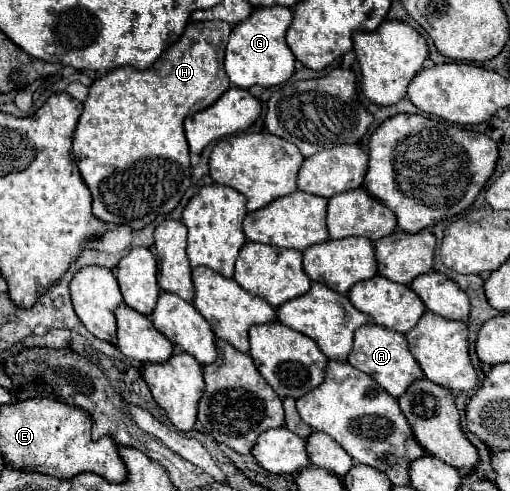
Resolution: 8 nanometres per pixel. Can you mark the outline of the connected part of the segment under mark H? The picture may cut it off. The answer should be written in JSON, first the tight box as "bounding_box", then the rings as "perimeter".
{"bounding_box":[73,22,231,230],"perimeter":[[[189,22],[179,42],[167,48],[151,68],[135,70],[133,66],[121,66],[89,86],[89,96],[83,102],[83,114],[73,134],[73,154],[81,178],[91,190],[93,214],[99,220],[141,230],[179,204],[191,184],[189,146],[183,132],[183,120],[193,112],[209,108],[229,90],[231,82],[223,68],[223,52],[229,34],[231,24],[227,22]]]}

